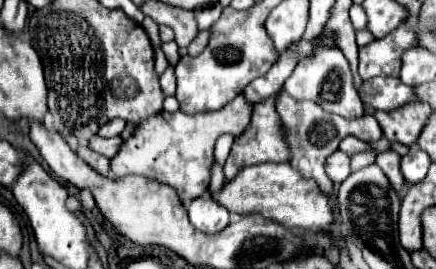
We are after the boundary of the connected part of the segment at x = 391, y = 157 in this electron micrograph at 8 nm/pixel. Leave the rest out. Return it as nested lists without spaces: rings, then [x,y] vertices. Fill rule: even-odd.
[[[392,150],[380,152],[378,154],[378,166],[384,170],[384,174],[388,176],[390,184],[394,186],[394,190],[400,192],[404,188],[404,184],[406,184],[404,176],[400,172],[400,156],[396,152],[392,152]]]

